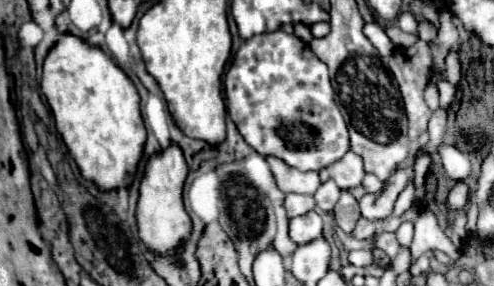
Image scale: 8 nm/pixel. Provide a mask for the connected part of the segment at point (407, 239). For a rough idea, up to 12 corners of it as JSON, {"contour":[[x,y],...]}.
{"contour":[[403,223],[397,229],[397,241],[409,247],[413,241],[413,225]]}

